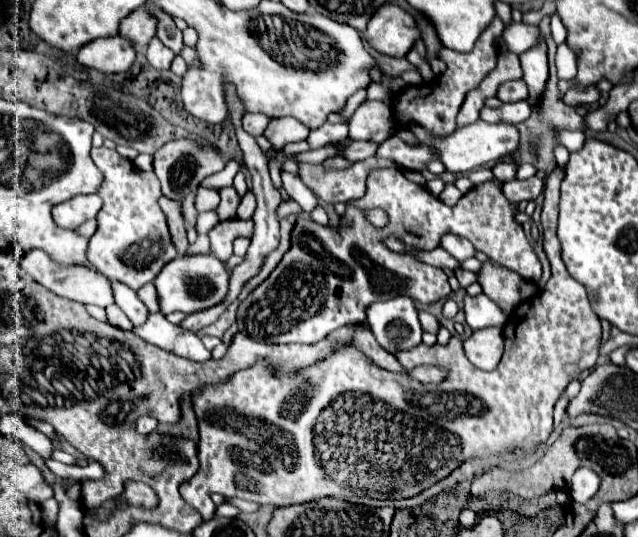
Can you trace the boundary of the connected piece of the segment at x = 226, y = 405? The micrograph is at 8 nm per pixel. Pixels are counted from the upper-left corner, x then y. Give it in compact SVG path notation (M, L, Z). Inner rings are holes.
M555 167L547 177L541 211L543 247L551 263L551 279L535 299L525 299L511 313L503 327L503 357L493 371L477 369L465 357L463 341L457 335L453 335L447 345L435 343L433 347L427 347L421 343L409 351L393 353L403 369L413 369L425 363L447 367L449 379L437 385L421 385L407 373L391 373L383 367L379 369L355 345L343 345L315 365L293 373L277 371L265 359L259 359L249 369L227 377L227 381L207 385L191 395L191 405L199 423L197 449L201 467L189 481L181 483L181 497L201 514L203 520L212 519L215 515L216 505L211 493L277 507L331 495L345 495L351 499L357 491L383 491L383 499L405 499L419 495L435 481L447 477L463 463L463 459L485 457L491 453L505 453L505 459L513 459L515 455L533 451L535 445L543 443L553 429L553 407L557 399L575 377L595 367L601 343L601 321L589 303L587 291L567 273L561 261L557 239L561 181L563 169ZM315 441L329 443L327 457L321 455Z

